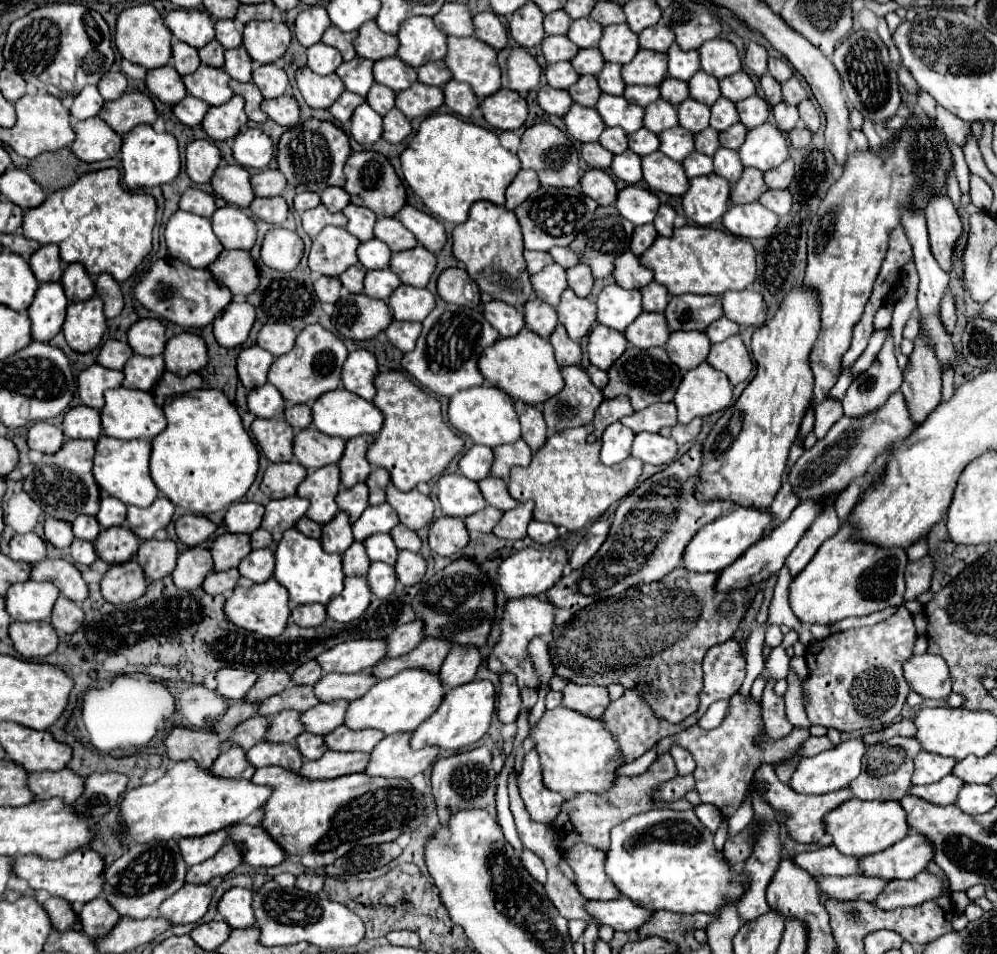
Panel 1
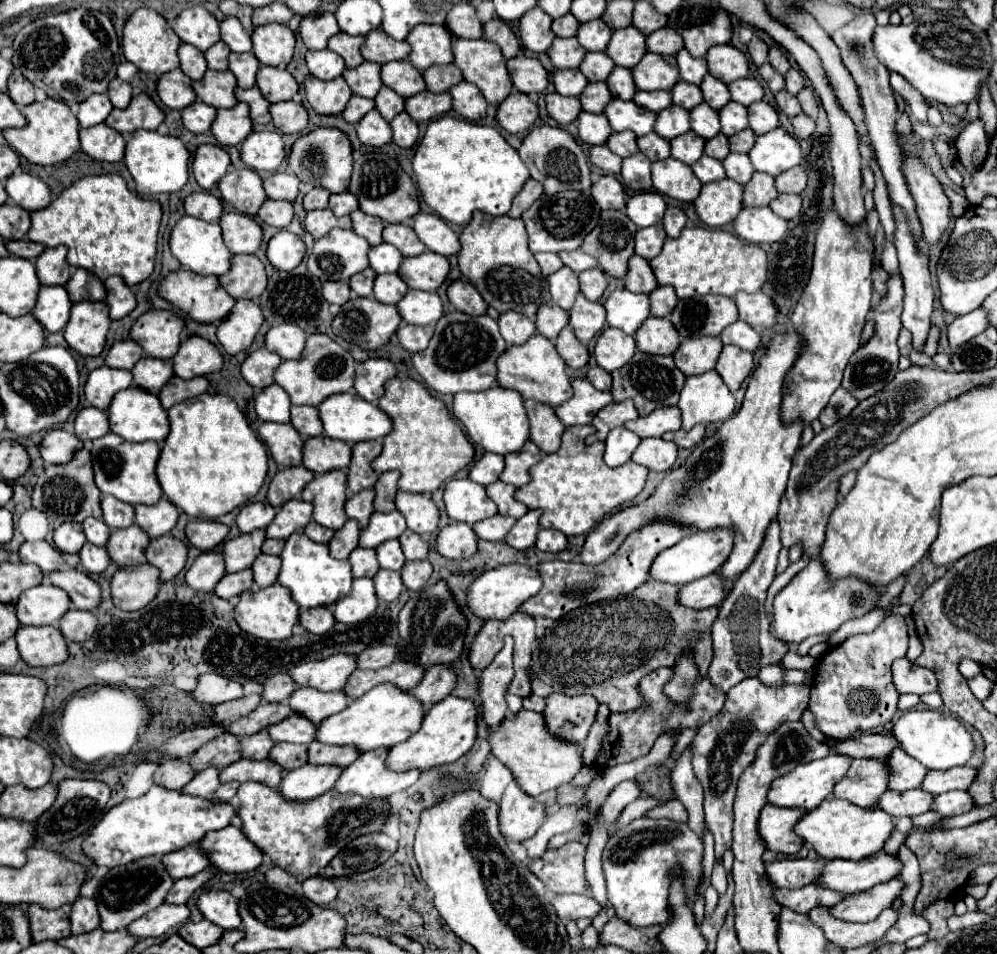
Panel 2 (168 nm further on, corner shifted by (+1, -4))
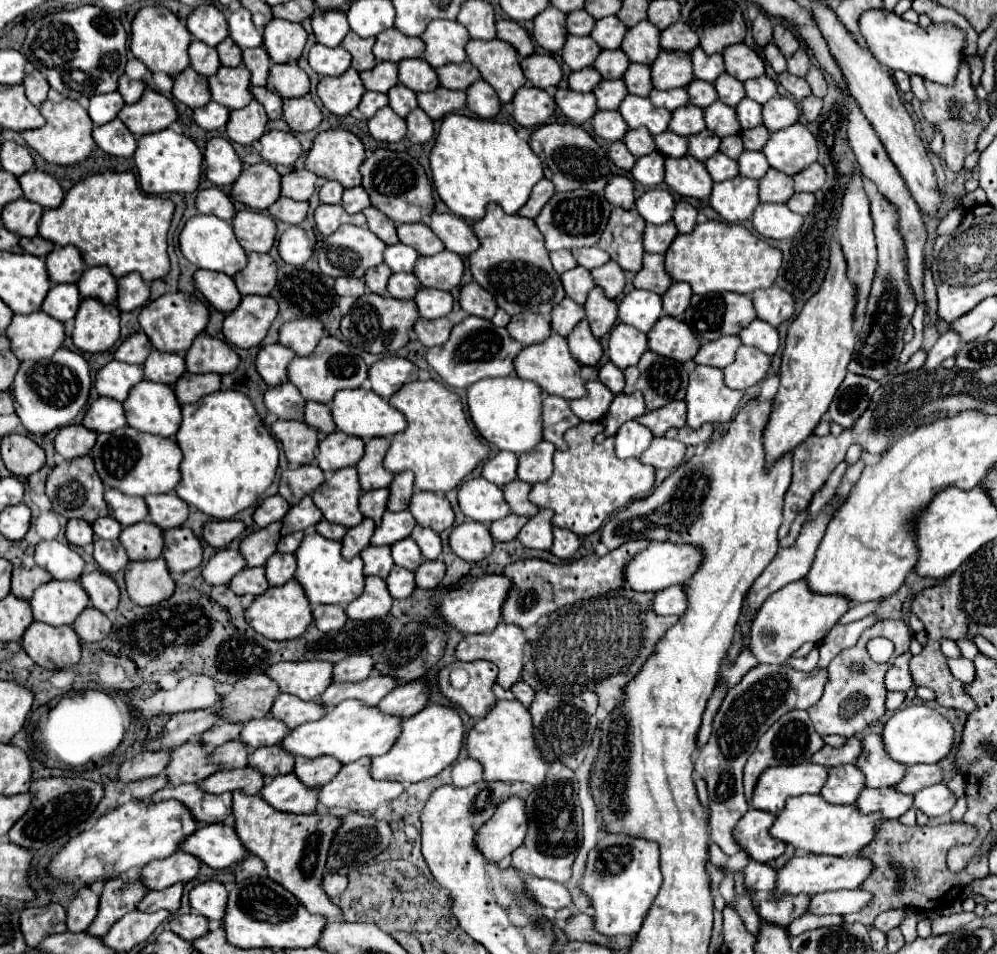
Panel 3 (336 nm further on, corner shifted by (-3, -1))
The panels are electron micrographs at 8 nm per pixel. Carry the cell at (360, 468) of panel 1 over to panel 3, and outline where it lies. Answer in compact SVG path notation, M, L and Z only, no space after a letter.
M372 438L366 442L364 456L356 466L362 490L388 488L388 484L392 482L392 474L388 470L384 470L384 466L382 466L388 446L390 446L388 438Z

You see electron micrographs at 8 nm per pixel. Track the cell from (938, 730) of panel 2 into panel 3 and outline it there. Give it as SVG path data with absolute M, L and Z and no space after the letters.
M914 704L914 706L908 706L904 710L898 710L886 722L882 738L884 738L888 754L892 754L892 758L896 758L898 762L904 762L906 766L912 766L912 764L938 764L942 758L946 758L952 752L954 726L938 710L934 710L926 704Z

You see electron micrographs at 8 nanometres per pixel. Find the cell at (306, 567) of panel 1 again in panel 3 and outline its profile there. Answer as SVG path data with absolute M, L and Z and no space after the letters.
M318 532L306 534L296 550L296 574L294 580L300 582L304 588L310 604L340 604L348 606L354 598L358 598L364 590L364 574L362 574L362 560L360 556L352 560L344 560L340 556L340 542L322 538Z

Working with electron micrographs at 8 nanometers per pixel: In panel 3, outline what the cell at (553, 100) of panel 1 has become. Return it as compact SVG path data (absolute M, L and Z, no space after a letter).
M558 88L554 94L554 100L556 100L558 108L562 110L562 114L568 120L572 120L574 124L584 124L586 120L590 120L598 112L596 98L592 92L578 94L568 88Z

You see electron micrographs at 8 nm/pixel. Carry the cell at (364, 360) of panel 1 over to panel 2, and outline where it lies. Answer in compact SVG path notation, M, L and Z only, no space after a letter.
M376 357L358 365L354 389L370 403L376 403L384 395L384 383L398 375L396 365L390 359Z

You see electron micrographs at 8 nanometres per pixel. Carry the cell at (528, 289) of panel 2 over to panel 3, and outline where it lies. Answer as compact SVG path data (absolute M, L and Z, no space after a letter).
M492 202L488 204L484 218L478 220L472 230L480 240L480 248L468 256L474 282L488 290L496 298L498 308L506 310L510 316L530 310L548 318L550 310L566 294L560 274L556 274L548 262L548 250L544 248L544 238L540 230L536 230L534 220L518 214L504 214L504 210Z

